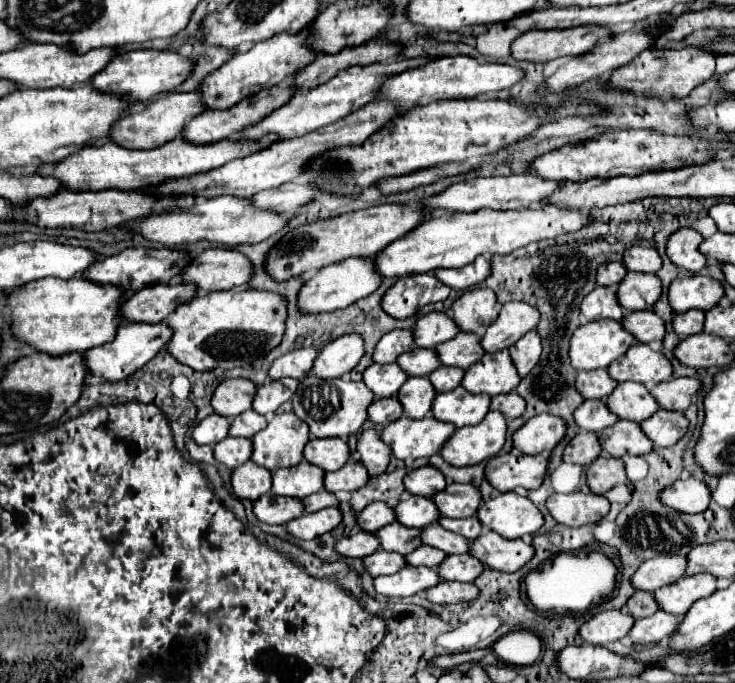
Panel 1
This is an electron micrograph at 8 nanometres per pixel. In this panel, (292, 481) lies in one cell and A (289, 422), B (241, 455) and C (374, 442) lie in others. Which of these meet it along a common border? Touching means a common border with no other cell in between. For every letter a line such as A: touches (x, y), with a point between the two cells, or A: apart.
A: touches (288, 466)
B: apart
C: apart

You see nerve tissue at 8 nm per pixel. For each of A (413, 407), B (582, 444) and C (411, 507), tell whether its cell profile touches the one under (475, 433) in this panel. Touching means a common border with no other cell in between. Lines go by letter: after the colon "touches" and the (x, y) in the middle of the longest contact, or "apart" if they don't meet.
A: apart
B: apart
C: apart

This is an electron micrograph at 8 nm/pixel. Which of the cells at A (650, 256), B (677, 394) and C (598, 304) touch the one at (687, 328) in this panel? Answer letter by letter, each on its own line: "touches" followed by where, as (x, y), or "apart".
A: apart
B: apart
C: apart

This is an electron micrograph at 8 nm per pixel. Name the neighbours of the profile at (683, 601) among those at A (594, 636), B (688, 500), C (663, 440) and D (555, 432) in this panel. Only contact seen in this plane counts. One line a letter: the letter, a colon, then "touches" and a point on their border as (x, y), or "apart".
A: apart
B: apart
C: apart
D: apart

